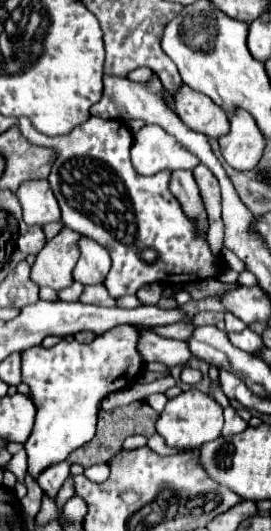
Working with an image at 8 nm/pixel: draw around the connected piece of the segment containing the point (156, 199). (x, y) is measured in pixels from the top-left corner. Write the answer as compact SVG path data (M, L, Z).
M20 117L20 131L30 143L40 147L52 147L58 151L58 157L48 175L48 183L60 205L62 223L108 249L112 257L112 269L104 281L104 287L108 289L112 299L134 295L142 285L148 283L170 283L170 287L184 287L196 281L218 277L222 263L210 253L206 237L196 235L194 223L182 213L178 199L170 193L170 171L158 171L150 177L136 173L130 161L132 133L124 123L90 117L86 123L74 127L66 137L46 137L32 127L28 117Z

